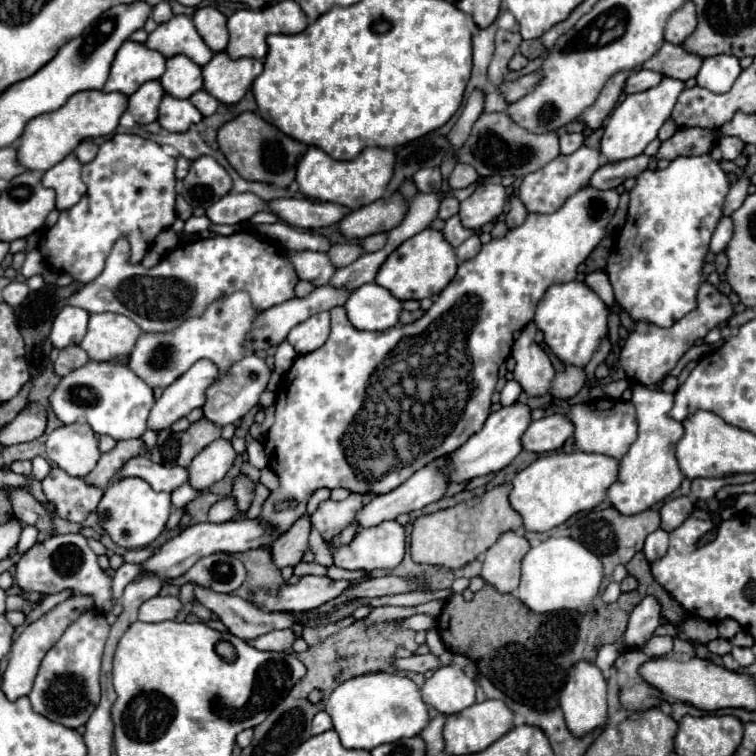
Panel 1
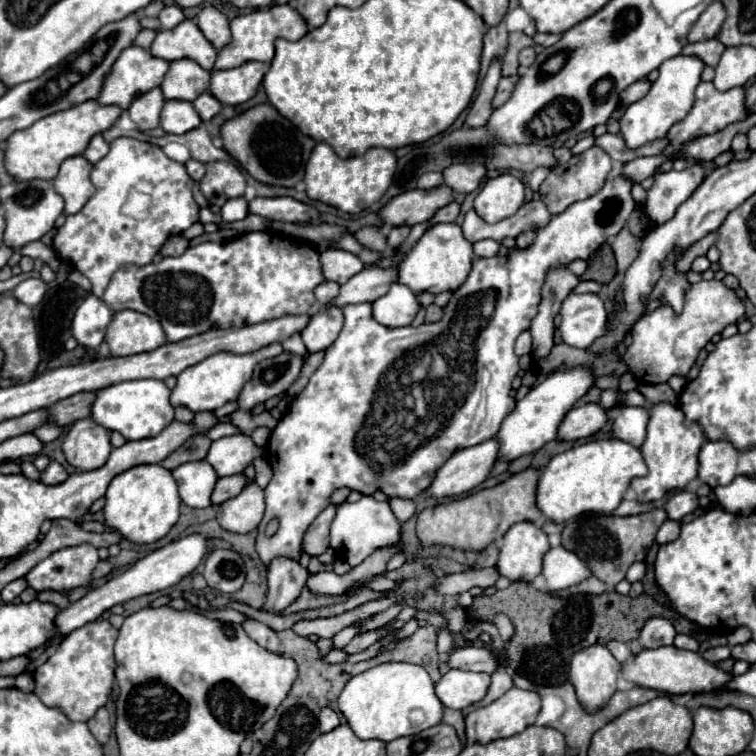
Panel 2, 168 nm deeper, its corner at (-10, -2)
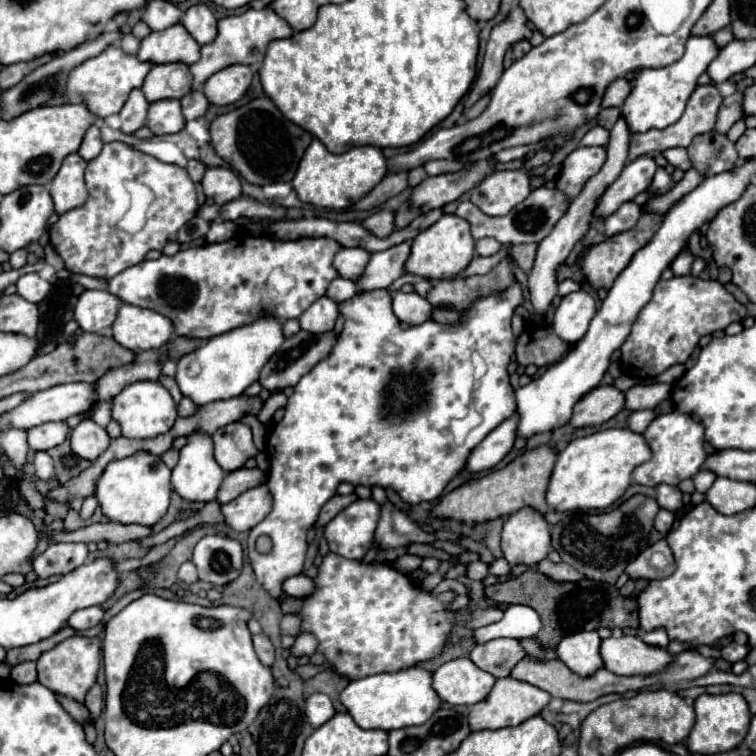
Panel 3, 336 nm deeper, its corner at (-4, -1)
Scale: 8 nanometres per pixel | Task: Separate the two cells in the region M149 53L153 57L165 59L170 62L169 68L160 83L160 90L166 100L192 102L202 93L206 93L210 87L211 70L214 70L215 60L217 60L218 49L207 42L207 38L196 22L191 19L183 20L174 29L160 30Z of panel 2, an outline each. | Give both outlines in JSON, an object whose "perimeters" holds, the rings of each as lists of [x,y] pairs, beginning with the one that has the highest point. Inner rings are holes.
{"perimeters":[[[[185,18],[174,29],[157,32],[149,53],[168,62],[191,59],[206,71],[211,71],[214,70],[218,49],[207,42],[194,20]]],[[[191,59],[170,61],[169,68],[160,83],[166,100],[192,102],[210,87],[210,71],[206,71]]]]}

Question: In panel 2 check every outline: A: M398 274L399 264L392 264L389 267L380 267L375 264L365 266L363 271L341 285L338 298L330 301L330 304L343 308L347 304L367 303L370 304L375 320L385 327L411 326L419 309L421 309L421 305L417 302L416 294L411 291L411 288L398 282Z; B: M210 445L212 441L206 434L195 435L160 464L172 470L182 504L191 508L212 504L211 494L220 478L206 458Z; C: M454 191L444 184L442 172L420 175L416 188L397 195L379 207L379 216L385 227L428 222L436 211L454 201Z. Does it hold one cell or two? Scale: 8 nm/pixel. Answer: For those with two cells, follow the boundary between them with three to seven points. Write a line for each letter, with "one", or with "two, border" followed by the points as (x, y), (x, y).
A: two, border (397, 282), (394, 282), (384, 294), (369, 303)
B: two, border (205, 458), (184, 462), (172, 470)
C: two, border (444, 184), (428, 189), (416, 188)

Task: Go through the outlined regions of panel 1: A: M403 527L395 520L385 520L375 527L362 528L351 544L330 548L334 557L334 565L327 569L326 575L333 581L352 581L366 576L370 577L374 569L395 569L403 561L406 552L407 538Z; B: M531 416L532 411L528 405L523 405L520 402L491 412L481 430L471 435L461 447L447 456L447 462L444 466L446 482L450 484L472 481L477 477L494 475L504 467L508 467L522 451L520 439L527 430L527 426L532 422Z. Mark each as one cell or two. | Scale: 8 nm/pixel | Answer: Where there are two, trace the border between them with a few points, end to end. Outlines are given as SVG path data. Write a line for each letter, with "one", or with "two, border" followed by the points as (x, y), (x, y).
A: two, border (334, 564), (347, 570), (358, 570), (360, 568), (370, 573)
B: one

